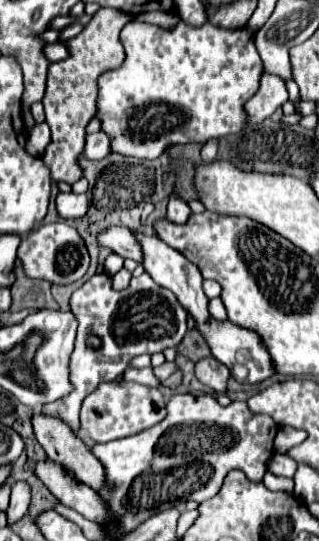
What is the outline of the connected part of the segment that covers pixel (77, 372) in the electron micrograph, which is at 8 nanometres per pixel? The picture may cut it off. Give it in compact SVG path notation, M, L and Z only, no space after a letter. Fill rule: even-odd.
M97 272L79 290L73 292L71 312L79 320L77 342L69 362L69 382L73 382L73 390L65 398L45 404L41 414L61 418L77 434L83 398L93 392L99 382L111 382L119 378L133 356L177 348L187 332L187 310L177 302L173 292L157 286L145 272L139 278L131 278L129 288L121 292L111 288L111 278L105 272ZM87 334L101 338L101 346L97 350L85 346Z

